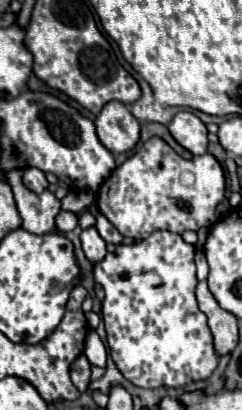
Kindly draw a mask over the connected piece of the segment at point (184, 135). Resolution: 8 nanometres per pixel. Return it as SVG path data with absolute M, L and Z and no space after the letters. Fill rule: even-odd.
M179 111L167 125L173 139L193 155L207 153L207 127L189 111Z

